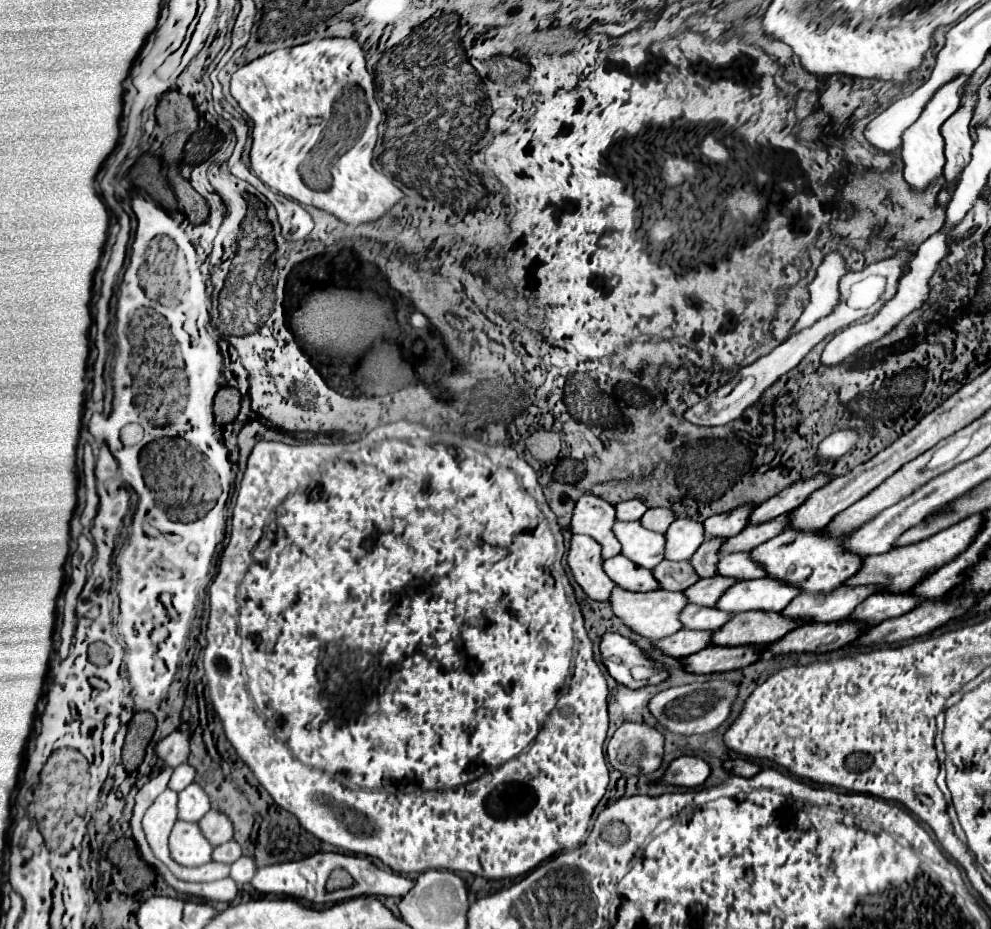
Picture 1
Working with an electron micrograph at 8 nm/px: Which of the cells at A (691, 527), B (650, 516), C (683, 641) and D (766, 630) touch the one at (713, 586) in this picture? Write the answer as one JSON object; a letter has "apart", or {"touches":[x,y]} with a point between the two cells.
{"A":"apart","B":"apart","C":"apart","D":"apart"}

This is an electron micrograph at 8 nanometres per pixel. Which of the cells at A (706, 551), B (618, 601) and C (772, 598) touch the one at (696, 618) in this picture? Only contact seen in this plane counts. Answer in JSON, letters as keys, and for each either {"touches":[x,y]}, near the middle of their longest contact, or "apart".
{"A":"apart","B":{"touches":[679,616]},"C":{"touches":[723,610]}}

